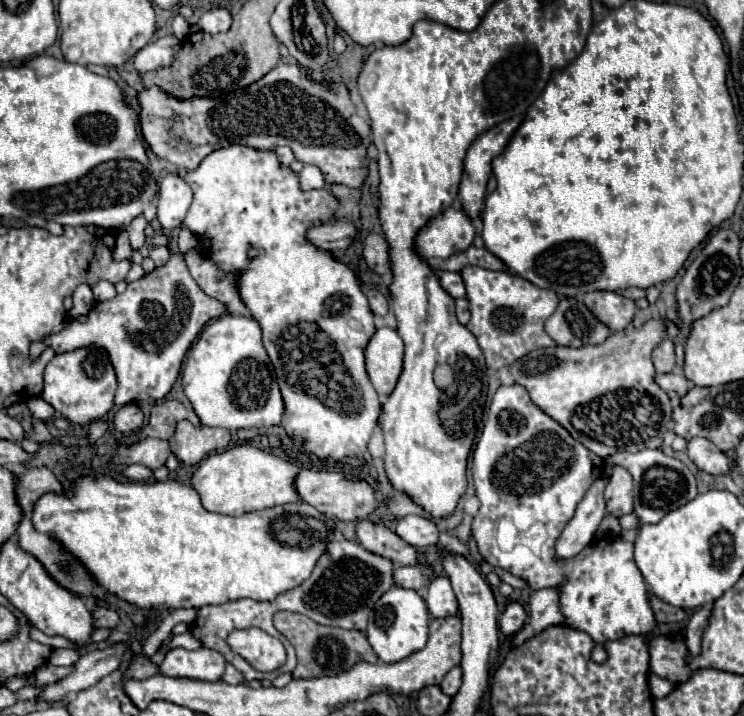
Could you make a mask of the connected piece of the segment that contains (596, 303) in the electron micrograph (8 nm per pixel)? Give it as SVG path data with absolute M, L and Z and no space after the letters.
M607 290L585 294L585 304L613 332L625 330L637 312L637 306L633 300Z

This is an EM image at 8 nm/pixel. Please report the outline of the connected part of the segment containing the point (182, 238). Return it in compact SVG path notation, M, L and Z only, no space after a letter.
M183 227L177 237L179 251L185 254L191 248L198 244L198 238L189 229Z

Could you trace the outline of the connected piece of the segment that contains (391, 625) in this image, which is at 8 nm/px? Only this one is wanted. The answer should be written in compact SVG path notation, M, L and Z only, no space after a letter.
M393 586L389 592L385 592L377 600L377 604L369 616L369 626L367 626L365 634L367 634L367 640L373 646L375 654L383 662L391 664L391 662L399 662L399 660L407 658L409 654L421 650L429 638L429 610L427 610L425 600L415 590Z

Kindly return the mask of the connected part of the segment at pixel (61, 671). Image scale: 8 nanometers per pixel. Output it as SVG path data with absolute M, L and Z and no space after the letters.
M45 664L41 666L37 672L35 672L35 678L37 678L37 684L45 686L45 684L51 684L53 680L61 680L65 676L69 676L69 672L73 672L75 666L61 666L61 668L55 668L51 664Z

